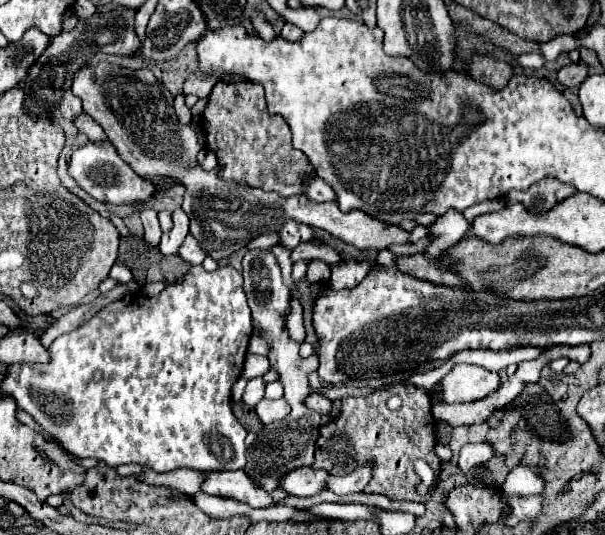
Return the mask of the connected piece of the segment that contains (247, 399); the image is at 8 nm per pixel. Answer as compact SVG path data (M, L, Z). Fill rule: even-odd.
M251 378L243 392L243 404L249 408L255 408L257 402L261 402L263 392L265 392L265 382L261 378Z

